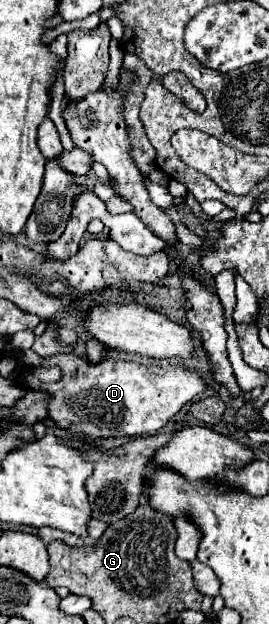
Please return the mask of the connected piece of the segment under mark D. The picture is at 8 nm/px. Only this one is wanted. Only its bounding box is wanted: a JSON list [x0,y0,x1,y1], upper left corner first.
[20,355,206,441]

